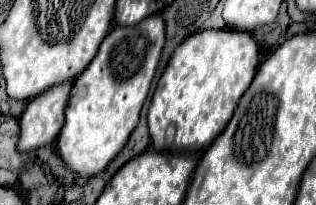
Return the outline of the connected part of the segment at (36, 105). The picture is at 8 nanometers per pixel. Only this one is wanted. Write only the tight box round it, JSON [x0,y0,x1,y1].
[19,82,73,150]

